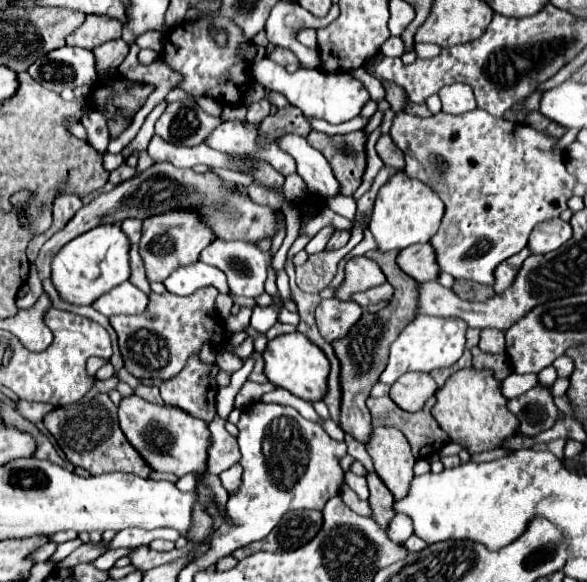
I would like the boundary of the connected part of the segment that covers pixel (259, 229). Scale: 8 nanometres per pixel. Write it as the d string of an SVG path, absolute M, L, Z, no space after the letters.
M154 163L144 173L126 179L108 193L100 193L88 205L84 205L60 231L48 239L38 253L38 273L40 279L50 279L52 257L74 237L98 227L98 225L118 225L124 219L148 219L152 215L168 213L174 209L194 209L202 221L212 229L214 237L220 241L248 241L258 245L264 237L274 237L280 223L280 211L254 203L248 195L238 193L234 187L226 185L216 173L196 173L192 169L178 169L172 163Z

